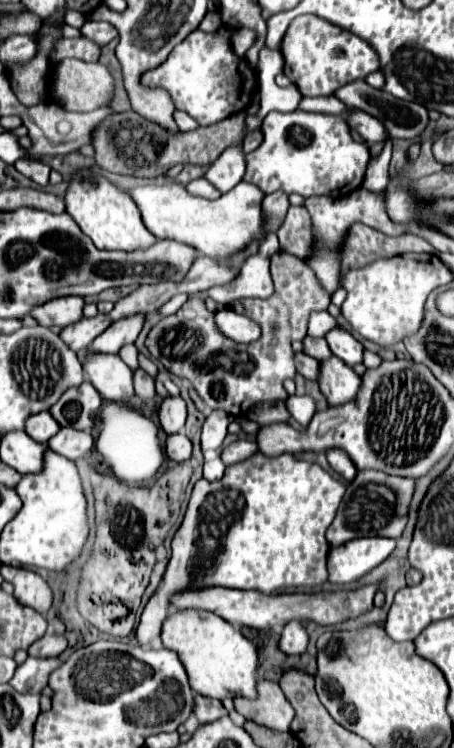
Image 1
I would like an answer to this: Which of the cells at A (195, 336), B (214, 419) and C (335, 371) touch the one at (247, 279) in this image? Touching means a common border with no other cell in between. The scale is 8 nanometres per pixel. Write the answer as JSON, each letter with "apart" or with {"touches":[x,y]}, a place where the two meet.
{"A":{"touches":[272,283]},"B":"apart","C":"apart"}

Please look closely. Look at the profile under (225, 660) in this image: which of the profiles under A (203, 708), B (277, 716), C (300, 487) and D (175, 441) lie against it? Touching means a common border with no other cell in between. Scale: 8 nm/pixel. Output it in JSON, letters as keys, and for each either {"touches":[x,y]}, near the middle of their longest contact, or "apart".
{"A":{"touches":[209,696]},"B":{"touches":[248,697]},"C":{"touches":[162,625]},"D":"apart"}

